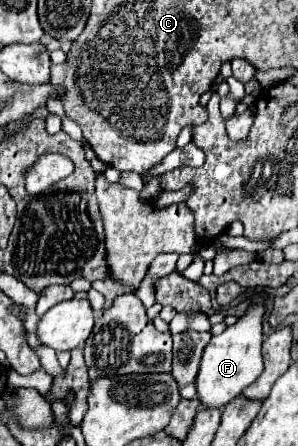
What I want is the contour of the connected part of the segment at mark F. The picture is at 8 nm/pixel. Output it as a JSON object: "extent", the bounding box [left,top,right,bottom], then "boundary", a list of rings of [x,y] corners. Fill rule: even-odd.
{"extent":[196,305,264,407],"boundary":[[[252,305],[244,317],[238,319],[236,325],[228,327],[220,335],[212,335],[206,345],[200,361],[200,369],[196,375],[196,391],[202,407],[224,407],[232,399],[236,399],[254,379],[262,373],[262,317],[264,305]]]}

